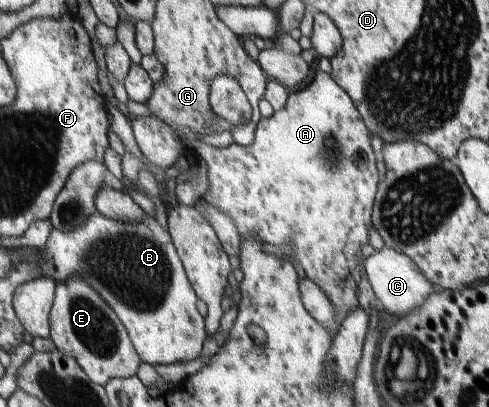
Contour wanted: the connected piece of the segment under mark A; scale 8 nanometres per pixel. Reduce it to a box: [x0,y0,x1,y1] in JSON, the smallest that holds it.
[194,69,382,326]

